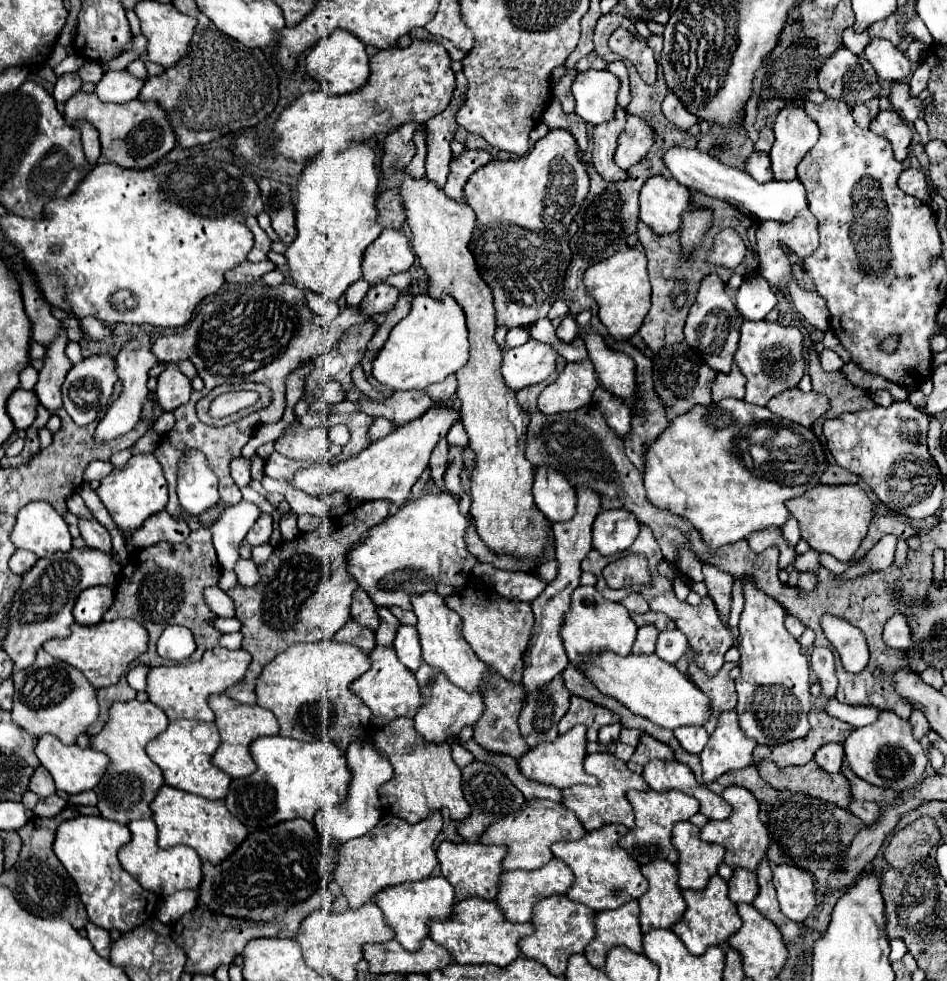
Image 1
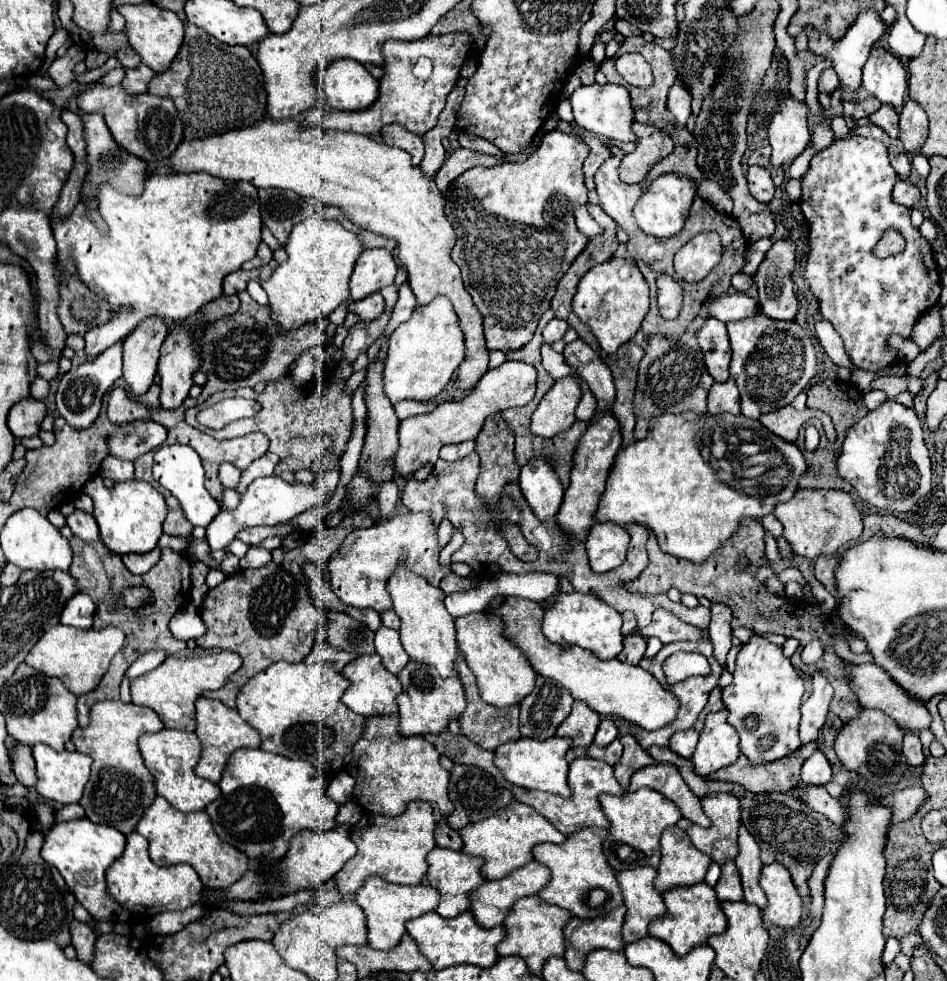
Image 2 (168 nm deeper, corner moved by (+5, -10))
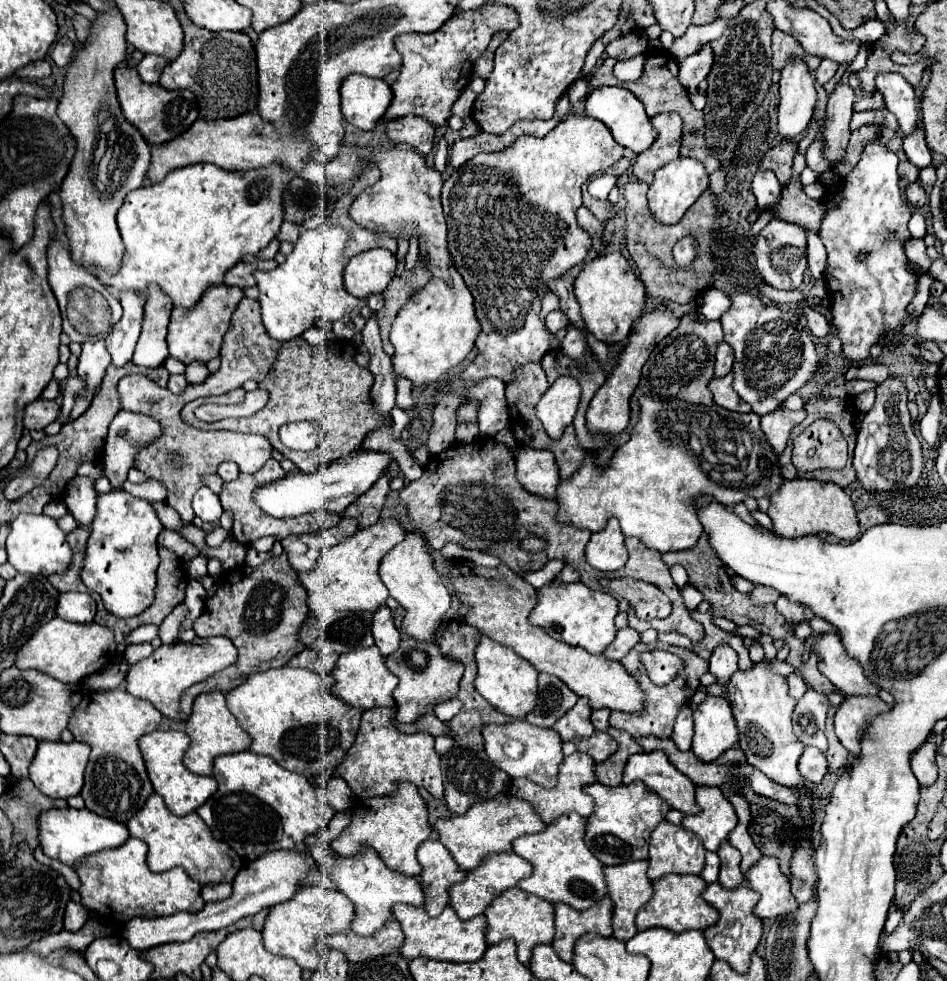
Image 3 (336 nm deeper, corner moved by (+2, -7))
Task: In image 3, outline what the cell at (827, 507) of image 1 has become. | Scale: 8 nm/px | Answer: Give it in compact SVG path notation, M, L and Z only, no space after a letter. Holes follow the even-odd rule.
M784 480L780 492L770 496L768 516L774 522L774 532L778 536L798 540L804 536L812 536L818 532L834 534L840 540L854 540L860 532L858 516L854 510L854 502L850 496L836 484L824 484L818 480Z

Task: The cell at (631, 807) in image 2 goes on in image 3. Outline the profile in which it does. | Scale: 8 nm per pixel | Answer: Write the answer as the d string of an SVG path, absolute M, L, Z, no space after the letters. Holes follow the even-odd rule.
M596 782L586 786L584 790L596 800L596 810L588 818L586 828L586 844L592 850L592 854L606 866L626 864L632 860L648 860L650 834L666 818L670 806L664 800L660 800L656 792L650 792L640 782L630 786L620 784L616 788L608 788Z

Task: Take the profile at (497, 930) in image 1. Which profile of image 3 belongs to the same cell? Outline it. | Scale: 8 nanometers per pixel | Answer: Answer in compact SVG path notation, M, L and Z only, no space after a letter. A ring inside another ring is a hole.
M398 904L394 908L394 918L400 922L404 930L404 946L402 946L402 956L412 960L418 956L432 958L432 960L446 960L446 962L476 962L484 956L488 950L486 944L486 928L488 922L484 916L476 916L472 920L460 920L458 914L454 912L452 906L444 908L444 912L438 918L430 918L424 908L412 908L406 904Z

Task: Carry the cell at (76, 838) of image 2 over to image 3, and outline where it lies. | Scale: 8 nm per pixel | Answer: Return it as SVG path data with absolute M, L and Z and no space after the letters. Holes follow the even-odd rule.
M86 808L52 810L52 812L44 812L44 816L40 816L40 844L42 844L44 854L50 858L56 858L68 866L80 864L84 858L98 854L102 850L118 848L128 838L130 838L130 832L122 824L108 820L104 816L96 816L94 812L88 812Z

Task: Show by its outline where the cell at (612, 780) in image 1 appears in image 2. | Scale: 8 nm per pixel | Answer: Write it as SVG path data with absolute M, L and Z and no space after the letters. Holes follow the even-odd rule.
M591 757L575 759L569 765L567 783L569 783L569 789L571 789L571 797L569 799L529 789L523 795L519 795L517 801L535 807L539 811L539 815L543 815L545 819L549 819L563 835L575 833L577 829L583 829L583 827L609 827L609 821L607 821L607 817L605 817L605 813L603 813L603 809L599 805L599 795L601 793L623 795L621 785L613 777L613 767L609 767L607 763L601 763L597 759L591 759Z

